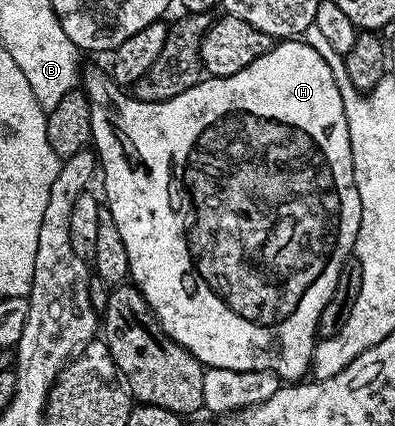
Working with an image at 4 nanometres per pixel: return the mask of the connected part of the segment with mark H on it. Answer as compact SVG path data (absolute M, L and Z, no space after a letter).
M297 38L278 41L268 53L256 57L252 65L240 69L240 73L203 78L196 86L163 103L140 101L119 87L103 68L102 71L98 67L83 70L80 87L90 102L90 138L100 164L102 187L106 190L104 203L110 208L112 221L116 221L116 229L120 229L120 237L124 237L133 286L146 298L164 333L188 349L192 357L202 362L203 368L271 371L282 381L301 380L305 376L302 374L310 371L320 313L324 313L324 305L328 305L332 289L336 289L344 261L351 258L360 229L360 193L354 180L348 121L328 61L305 41Z

